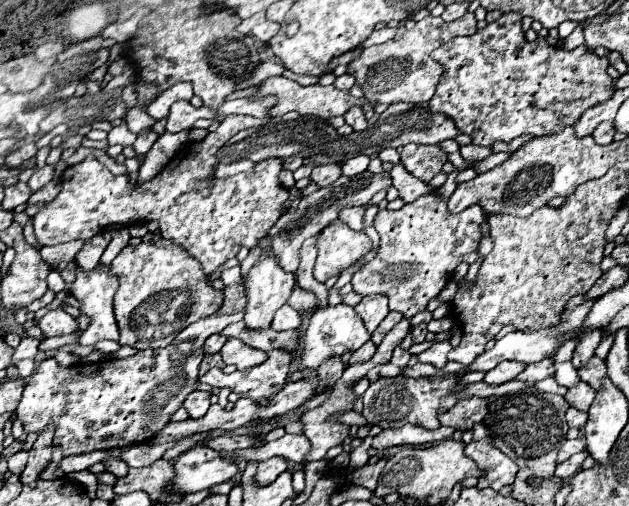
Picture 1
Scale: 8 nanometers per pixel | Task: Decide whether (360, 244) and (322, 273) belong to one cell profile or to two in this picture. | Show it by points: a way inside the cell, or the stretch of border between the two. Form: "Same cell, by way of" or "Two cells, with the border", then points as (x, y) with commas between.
Same cell, by way of (337, 254)

